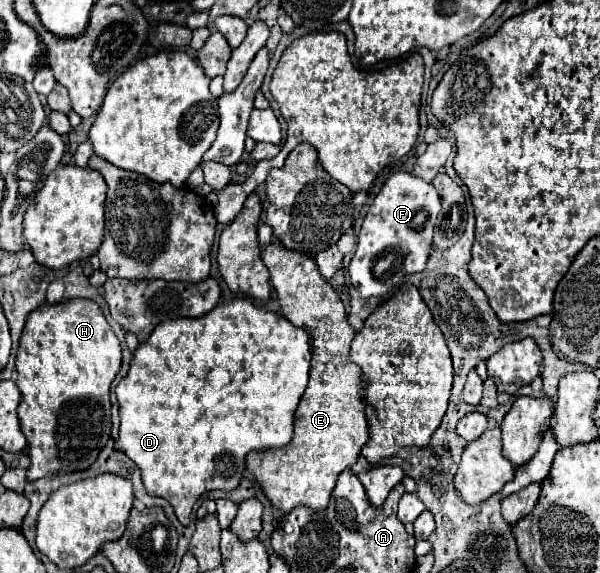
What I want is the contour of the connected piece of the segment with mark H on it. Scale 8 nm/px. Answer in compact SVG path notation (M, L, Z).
M70 299L64 303L44 303L36 313L28 315L20 347L16 353L16 385L22 393L18 405L18 419L22 433L28 441L30 467L26 471L28 481L36 481L48 475L64 475L88 469L100 449L110 439L110 385L120 371L122 351L120 343L108 325L102 309L94 301Z

